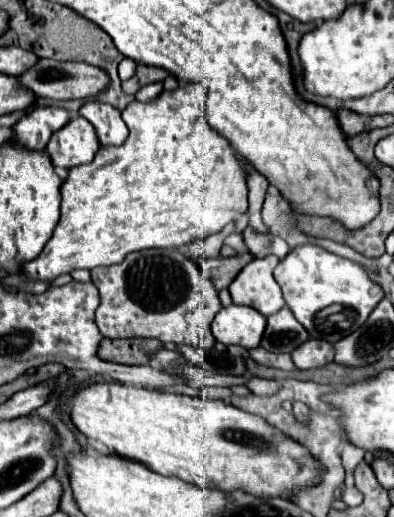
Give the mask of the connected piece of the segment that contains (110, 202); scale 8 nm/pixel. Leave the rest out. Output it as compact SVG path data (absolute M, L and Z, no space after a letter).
M190 83L190 85L182 85L178 87L176 91L172 93L162 93L158 99L154 99L152 103L140 103L140 101L132 101L124 111L122 111L122 119L126 121L128 129L130 129L130 135L128 139L122 143L122 145L108 145L108 147L100 147L100 151L96 153L94 161L88 163L88 165L78 165L78 167L72 167L68 171L68 177L61 186L61 205L60 205L60 220L56 229L54 229L54 235L52 239L48 241L48 245L44 247L44 251L28 261L28 263L22 263L20 265L20 275L26 279L26 281L54 281L58 275L64 275L64 273L70 273L74 269L94 269L94 267L110 267L110 265L116 265L116 263L122 263L122 259L128 255L128 253L134 253L134 251L142 251L142 249L176 249L176 247L182 247L186 243L190 243L192 239L204 239L216 231L220 231L224 225L232 223L234 221L234 215L240 213L240 211L246 211L248 209L248 187L246 187L246 175L240 167L240 163L236 161L234 157L234 151L230 147L230 143L220 135L216 133L202 109L200 109L200 101L204 99L206 95L206 87L200 85L200 83Z

